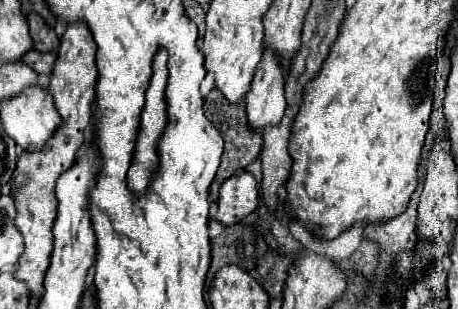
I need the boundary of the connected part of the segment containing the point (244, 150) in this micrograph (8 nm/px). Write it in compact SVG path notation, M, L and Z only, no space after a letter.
M211 89L209 95L205 97L205 115L207 119L221 131L221 137L225 139L225 151L221 155L221 165L219 165L219 171L215 175L215 181L211 183L211 207L215 207L215 199L217 199L217 193L219 193L219 187L223 183L223 179L227 179L227 175L237 175L239 171L243 171L243 167L247 167L249 163L253 163L261 151L261 145L263 145L263 133L261 131L253 131L249 127L249 121L245 117L245 103L239 101L239 103L229 103L219 89Z

